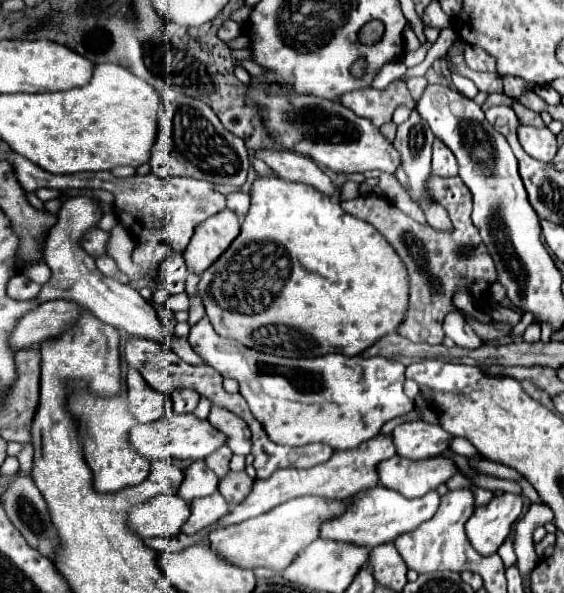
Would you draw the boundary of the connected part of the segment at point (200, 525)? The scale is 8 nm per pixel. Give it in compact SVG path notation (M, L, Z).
M219 491L215 495L209 495L209 497L201 497L201 499L195 499L191 503L193 511L191 511L191 517L189 521L183 525L183 533L187 535L195 535L215 523L219 523L225 515L229 515L229 503L223 501L223 497L219 495Z

